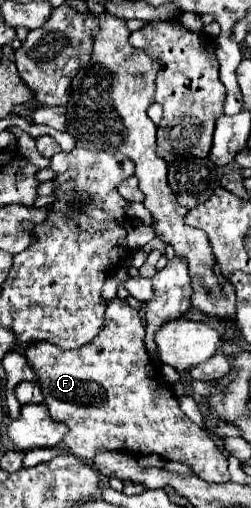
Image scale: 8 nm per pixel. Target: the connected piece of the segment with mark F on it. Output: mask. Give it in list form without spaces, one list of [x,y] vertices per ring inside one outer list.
[[[119,298],[107,302],[105,326],[101,334],[83,348],[63,350],[51,342],[37,342],[25,350],[25,356],[29,360],[29,366],[39,376],[39,386],[45,396],[49,416],[69,426],[63,444],[77,458],[91,460],[97,450],[121,450],[125,454],[139,452],[139,456],[157,454],[163,456],[163,460],[183,462],[191,466],[195,474],[201,476],[205,482],[229,482],[227,456],[217,448],[207,428],[197,426],[183,414],[173,388],[149,358],[149,352],[145,348],[145,328],[141,324],[139,312],[127,302]]]

